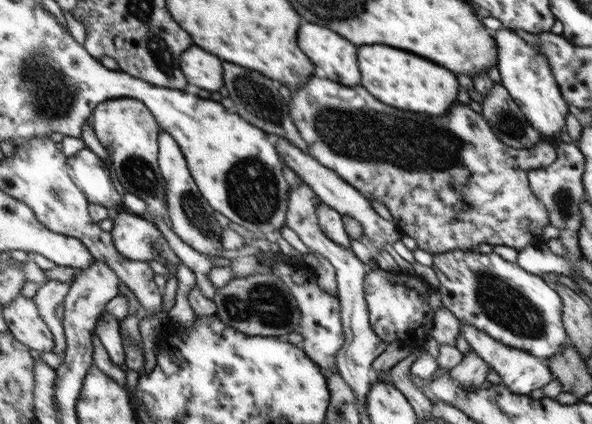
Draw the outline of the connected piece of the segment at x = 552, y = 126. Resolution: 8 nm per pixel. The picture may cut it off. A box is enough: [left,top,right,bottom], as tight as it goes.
[494,27,569,136]

